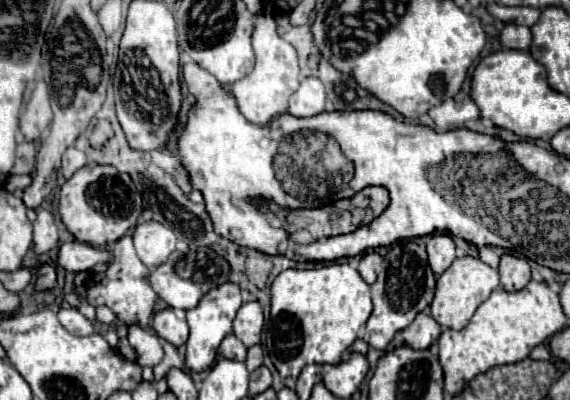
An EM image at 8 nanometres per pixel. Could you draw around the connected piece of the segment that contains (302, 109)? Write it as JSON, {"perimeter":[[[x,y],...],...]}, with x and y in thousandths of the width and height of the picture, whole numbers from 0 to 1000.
{"perimeter":[[[535,193],[507,248],[507,283],[518,293],[549,293],[570,278],[570,218],[556,193]]]}

